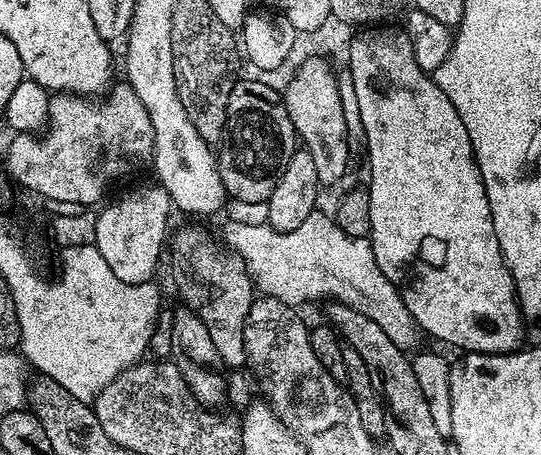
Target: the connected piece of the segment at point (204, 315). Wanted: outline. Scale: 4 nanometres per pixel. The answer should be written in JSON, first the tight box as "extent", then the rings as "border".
{"extent":[170,228,254,369],"border":[[[182,228],[171,235],[170,256],[172,252],[177,266],[184,271],[184,281],[180,284],[180,296],[184,300],[181,301],[191,308],[194,314],[198,314],[198,318],[202,318],[202,326],[206,326],[206,330],[210,333],[210,342],[214,342],[214,350],[218,350],[224,365],[229,369],[240,367],[243,369],[248,358],[244,331],[248,311],[254,299],[254,280],[248,274],[244,259],[235,252],[225,250],[218,242],[217,244],[204,228]]]}

